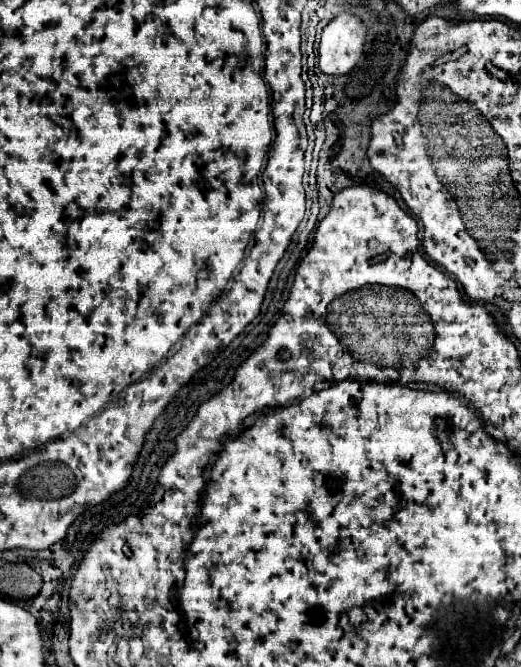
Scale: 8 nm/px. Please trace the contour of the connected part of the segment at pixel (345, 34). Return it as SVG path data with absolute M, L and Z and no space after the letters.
M339 14L333 18L323 34L319 46L319 68L323 74L341 76L351 72L363 52L365 28L357 16Z

